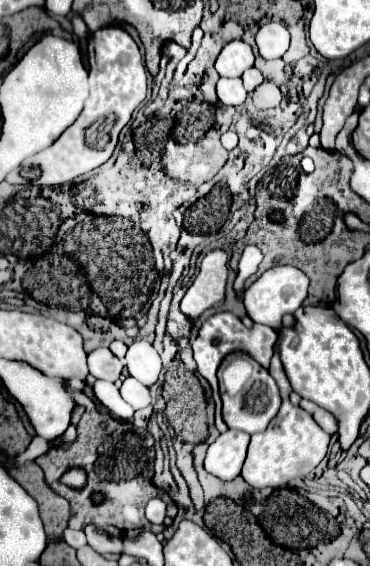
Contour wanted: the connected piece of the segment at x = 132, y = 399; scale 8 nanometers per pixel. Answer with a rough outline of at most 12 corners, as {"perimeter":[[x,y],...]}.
{"perimeter":[[131,376],[120,393],[134,410],[152,402],[150,390]]}

